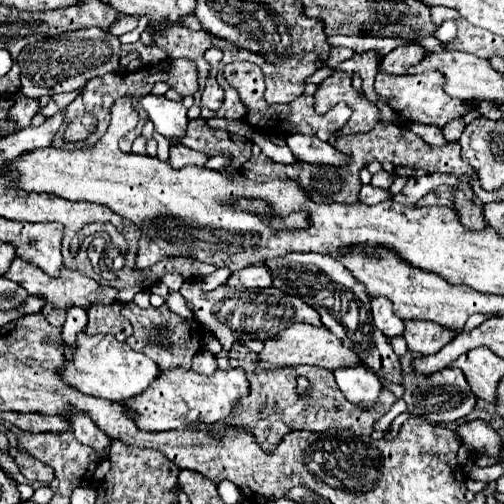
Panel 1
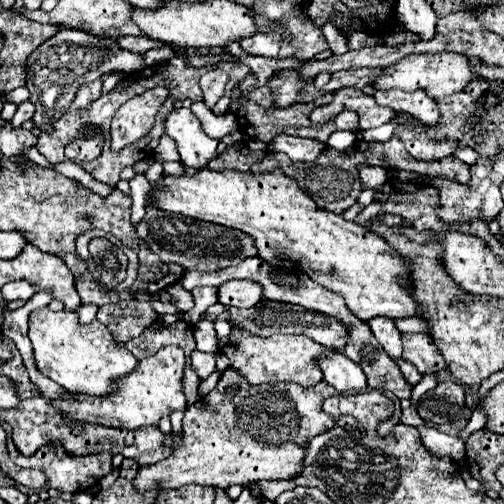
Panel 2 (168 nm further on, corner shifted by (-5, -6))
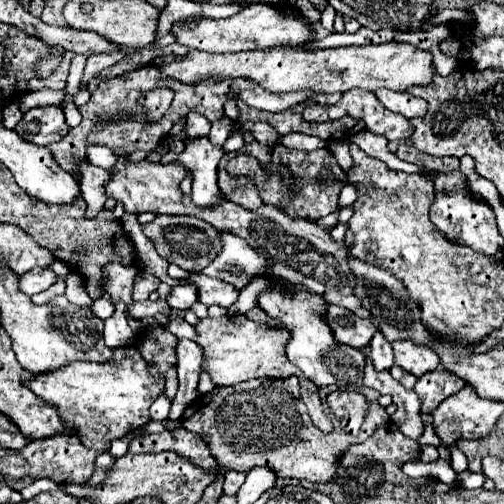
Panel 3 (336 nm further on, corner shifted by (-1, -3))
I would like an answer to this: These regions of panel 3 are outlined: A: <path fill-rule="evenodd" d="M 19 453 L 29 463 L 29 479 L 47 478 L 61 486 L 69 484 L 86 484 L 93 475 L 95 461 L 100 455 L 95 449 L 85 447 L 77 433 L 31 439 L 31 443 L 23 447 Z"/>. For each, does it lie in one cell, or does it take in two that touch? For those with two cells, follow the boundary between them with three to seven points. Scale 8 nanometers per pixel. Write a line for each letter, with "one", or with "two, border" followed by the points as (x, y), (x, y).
A: one

